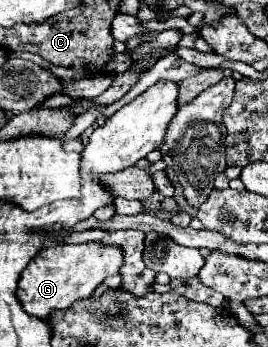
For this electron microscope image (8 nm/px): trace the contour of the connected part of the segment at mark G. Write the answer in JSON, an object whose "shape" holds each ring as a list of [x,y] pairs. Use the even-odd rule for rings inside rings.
{"shape":[[[102,243],[60,245],[42,249],[22,271],[16,295],[26,313],[38,319],[46,319],[52,311],[70,309],[74,301],[90,297],[106,277],[118,273],[122,261],[124,257],[118,247],[106,247]]]}

